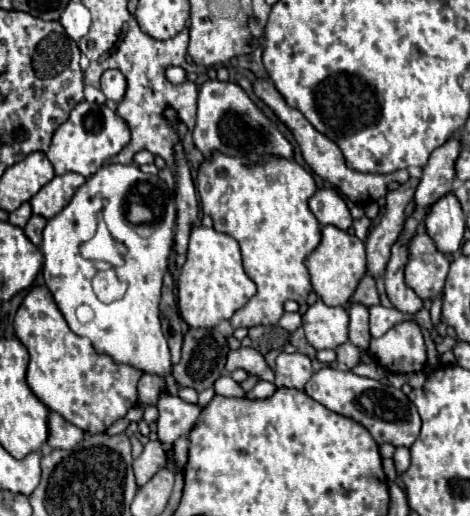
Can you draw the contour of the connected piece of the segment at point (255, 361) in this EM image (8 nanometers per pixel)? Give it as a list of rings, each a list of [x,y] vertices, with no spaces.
[[[240,348],[240,350],[228,354],[226,370],[232,372],[236,368],[244,368],[250,376],[256,376],[260,380],[274,382],[274,372],[268,368],[264,356],[258,350],[254,350],[254,348]]]

